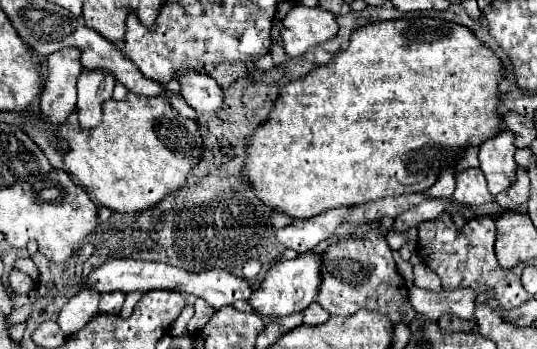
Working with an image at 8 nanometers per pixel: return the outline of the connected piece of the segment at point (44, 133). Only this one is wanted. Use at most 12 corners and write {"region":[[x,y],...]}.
{"region":[[167,97],[103,103],[25,133],[117,213],[179,191],[203,157]]}

